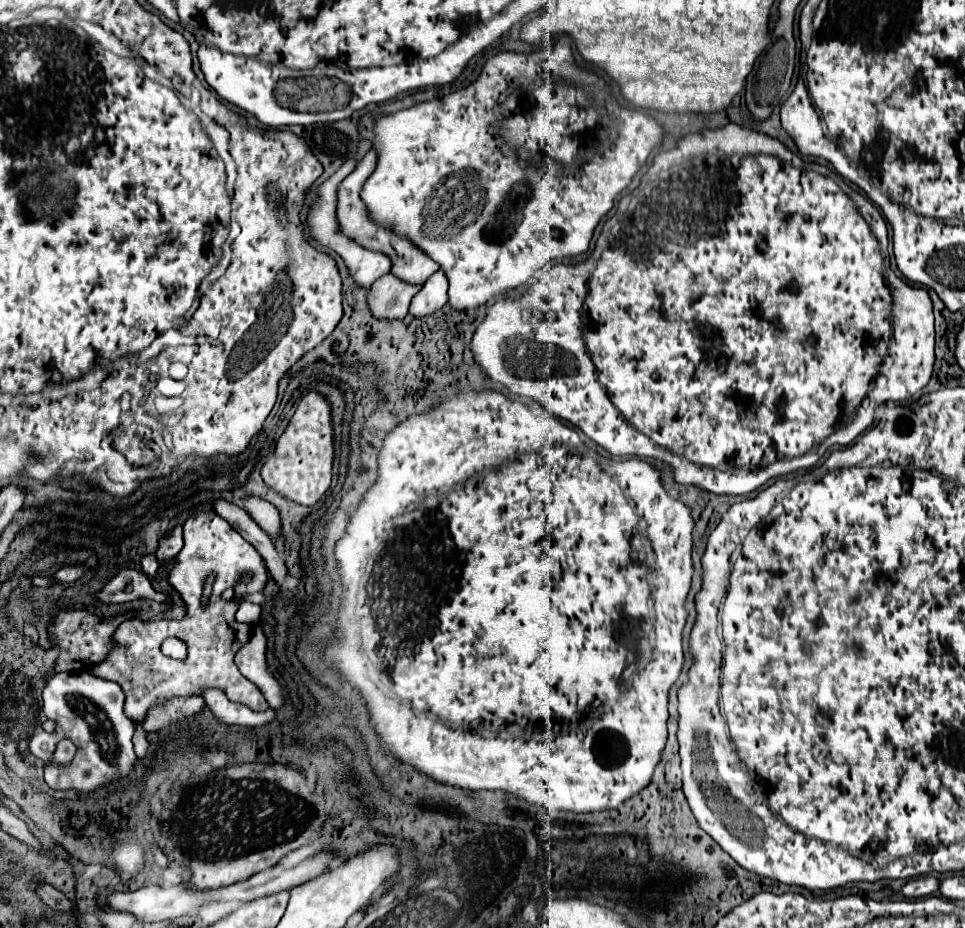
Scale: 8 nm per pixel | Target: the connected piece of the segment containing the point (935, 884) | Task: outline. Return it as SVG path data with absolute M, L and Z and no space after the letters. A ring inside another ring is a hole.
M935 877L915 879L915 881L909 881L901 891L903 891L903 895L909 897L909 899L919 899L919 897L937 895L937 893L939 893L939 879L935 879Z

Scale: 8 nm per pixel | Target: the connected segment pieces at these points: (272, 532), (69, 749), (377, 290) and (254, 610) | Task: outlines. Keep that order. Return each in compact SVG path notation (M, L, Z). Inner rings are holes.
M243 497L243 509L251 515L251 519L263 529L267 531L267 535L273 539L273 541L279 541L281 539L281 515L279 515L279 509L275 505L271 505L269 501L261 499L261 497Z
M61 739L51 757L51 763L53 765L69 765L75 759L75 755L77 755L77 747L71 743L71 739Z
M387 273L373 283L369 293L369 307L375 317L403 319L409 311L411 299L421 291L423 285L411 285L395 275Z
M241 603L241 607L239 607L239 611L237 611L237 621L241 621L241 623L249 623L249 625L255 625L255 623L259 623L259 619L261 619L261 607L259 605L255 605L255 603Z

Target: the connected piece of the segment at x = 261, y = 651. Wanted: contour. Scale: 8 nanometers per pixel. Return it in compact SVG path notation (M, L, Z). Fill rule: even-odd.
M255 625L251 629L249 643L237 653L235 663L237 663L239 671L261 689L269 707L281 709L285 705L285 697L283 697L279 681L271 675L271 671L265 665L267 663L265 653L267 653L267 637L263 633L263 627Z

